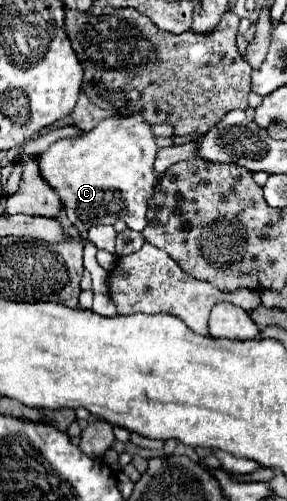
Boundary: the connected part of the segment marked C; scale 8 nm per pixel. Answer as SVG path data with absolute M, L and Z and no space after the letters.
M133 114L129 118L105 118L101 120L93 130L83 132L79 138L61 138L53 142L47 152L37 156L39 162L39 174L41 178L59 194L63 210L67 212L69 222L79 230L81 236L87 236L87 230L93 224L115 224L119 218L127 222L131 230L141 232L147 224L147 200L151 198L151 192L159 184L153 162L157 156L157 144L155 136L151 132L151 126L143 122L139 114Z

